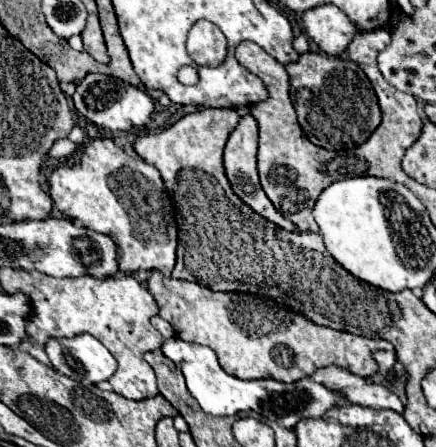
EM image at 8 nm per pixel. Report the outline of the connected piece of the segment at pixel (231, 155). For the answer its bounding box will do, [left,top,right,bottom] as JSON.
[224,114,296,230]

